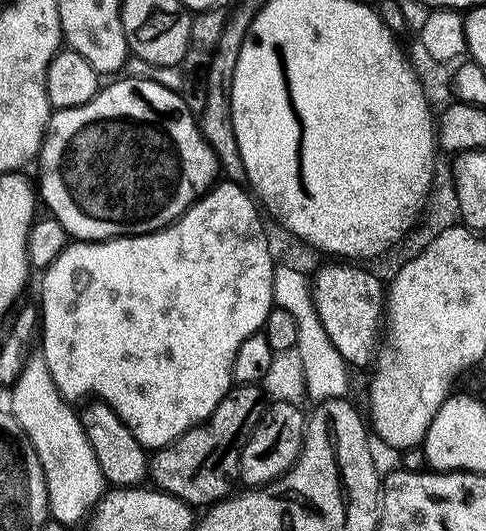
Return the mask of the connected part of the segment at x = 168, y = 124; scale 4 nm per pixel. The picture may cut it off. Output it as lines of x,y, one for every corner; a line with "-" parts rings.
118,76
107,82
110,83
107,86
105,83
96,97
88,100
88,104
80,104
67,110
54,110
51,113
50,122
46,126
46,139
42,142
42,151
38,153
36,159
36,167
38,166
39,172
42,173
41,201
46,201
46,206
50,209
47,211
53,218
60,220
67,235
79,242
102,242
106,238
124,238
127,234
151,234
163,230
165,226
172,225
196,199
201,198
211,186
215,185
220,174
218,157
206,143
195,111
186,105
179,91
164,88
164,84
156,84
156,80
144,80
133,76

